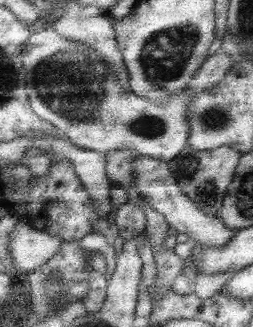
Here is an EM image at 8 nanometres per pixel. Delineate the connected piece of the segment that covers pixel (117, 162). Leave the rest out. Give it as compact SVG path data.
M118 151L110 153L106 173L114 187L136 189L136 161L142 157L138 151Z

